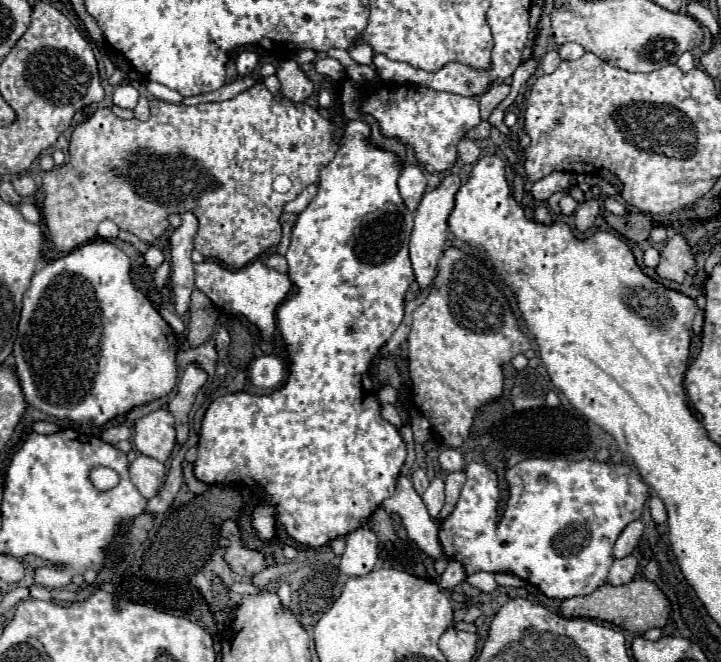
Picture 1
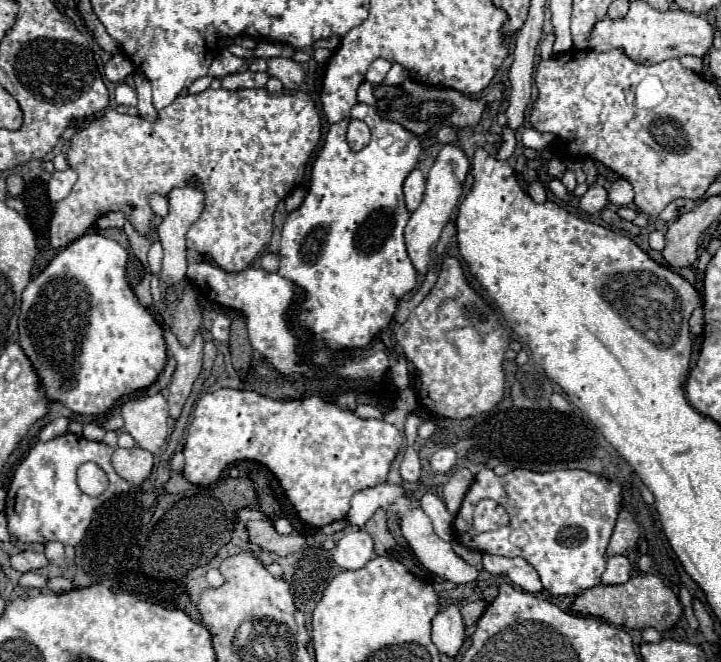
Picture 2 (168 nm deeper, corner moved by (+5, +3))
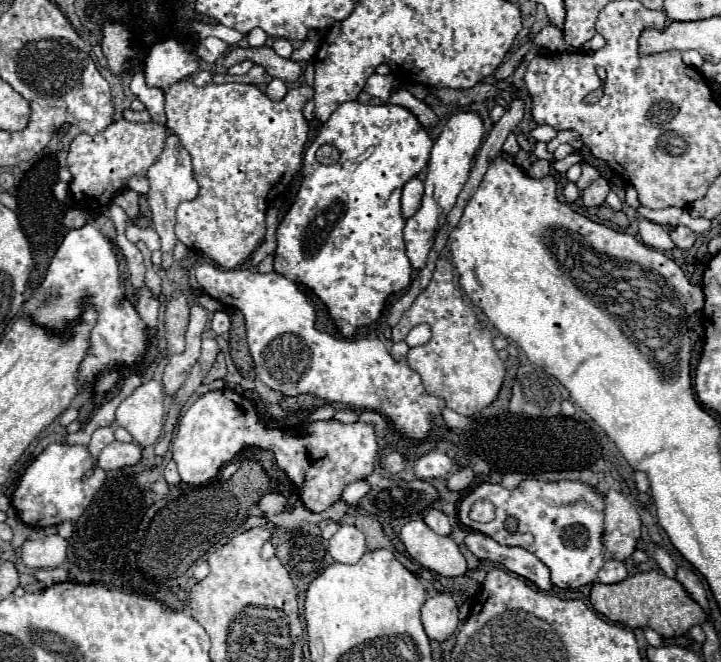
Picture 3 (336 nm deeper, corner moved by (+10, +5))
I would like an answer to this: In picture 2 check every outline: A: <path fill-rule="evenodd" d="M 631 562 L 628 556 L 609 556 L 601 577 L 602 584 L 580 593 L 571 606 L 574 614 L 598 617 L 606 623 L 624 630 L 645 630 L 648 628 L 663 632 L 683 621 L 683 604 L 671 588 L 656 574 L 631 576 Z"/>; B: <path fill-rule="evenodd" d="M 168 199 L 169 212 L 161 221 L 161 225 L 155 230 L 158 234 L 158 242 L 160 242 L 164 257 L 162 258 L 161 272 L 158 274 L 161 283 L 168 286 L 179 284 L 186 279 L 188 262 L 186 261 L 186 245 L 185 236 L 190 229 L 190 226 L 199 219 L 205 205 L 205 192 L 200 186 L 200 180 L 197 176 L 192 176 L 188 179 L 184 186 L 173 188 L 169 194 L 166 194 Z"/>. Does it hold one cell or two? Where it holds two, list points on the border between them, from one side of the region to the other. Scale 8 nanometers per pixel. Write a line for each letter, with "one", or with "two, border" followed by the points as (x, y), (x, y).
A: two, border (631, 577), (622, 583), (602, 584)
B: one

